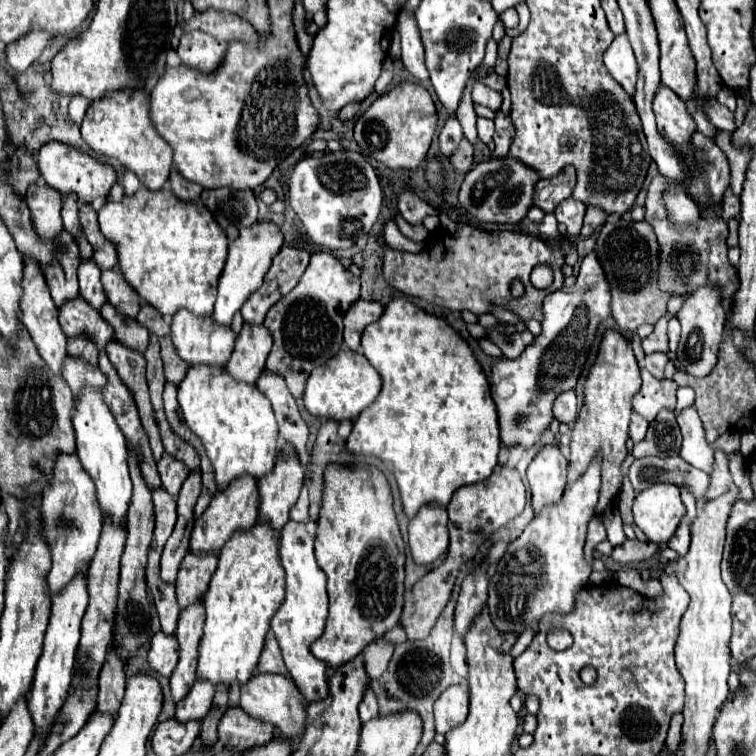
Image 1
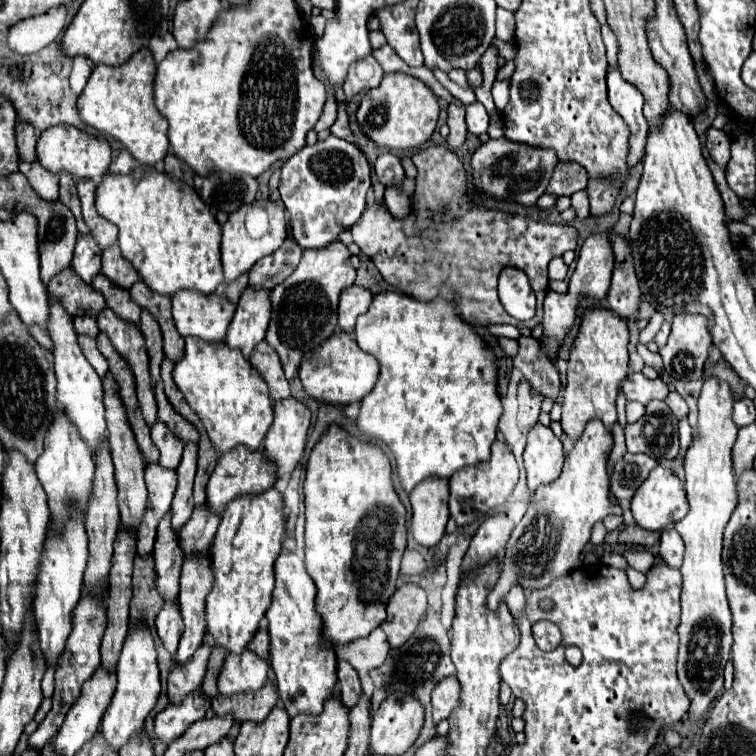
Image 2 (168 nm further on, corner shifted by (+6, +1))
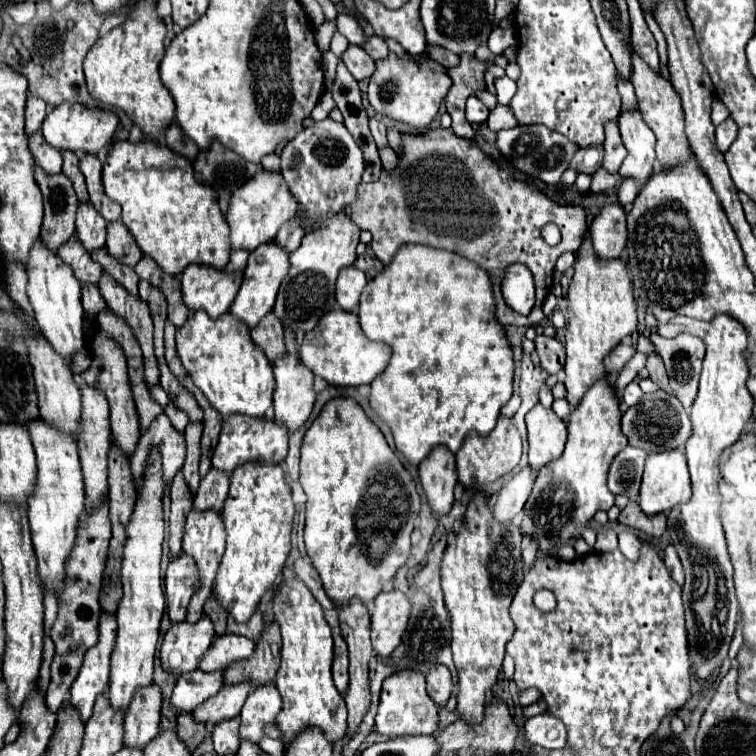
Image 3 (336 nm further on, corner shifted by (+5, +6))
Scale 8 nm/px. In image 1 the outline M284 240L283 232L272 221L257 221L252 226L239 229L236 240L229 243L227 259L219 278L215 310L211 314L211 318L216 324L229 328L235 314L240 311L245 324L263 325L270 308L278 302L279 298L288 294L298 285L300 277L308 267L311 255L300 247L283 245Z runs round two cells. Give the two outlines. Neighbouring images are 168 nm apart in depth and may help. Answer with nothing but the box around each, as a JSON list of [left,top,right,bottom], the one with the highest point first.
[[212,221,284,328],[239,245,310,325]]

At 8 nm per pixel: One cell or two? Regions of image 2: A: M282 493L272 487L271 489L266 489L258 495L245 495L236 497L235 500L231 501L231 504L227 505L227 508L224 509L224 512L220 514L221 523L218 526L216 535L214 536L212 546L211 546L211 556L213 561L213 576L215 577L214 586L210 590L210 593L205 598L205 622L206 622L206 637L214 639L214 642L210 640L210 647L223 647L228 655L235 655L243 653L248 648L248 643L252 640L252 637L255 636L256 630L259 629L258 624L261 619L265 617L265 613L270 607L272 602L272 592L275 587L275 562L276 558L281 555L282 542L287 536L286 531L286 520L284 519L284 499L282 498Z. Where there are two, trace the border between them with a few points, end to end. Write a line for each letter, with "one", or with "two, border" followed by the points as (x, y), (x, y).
A: one

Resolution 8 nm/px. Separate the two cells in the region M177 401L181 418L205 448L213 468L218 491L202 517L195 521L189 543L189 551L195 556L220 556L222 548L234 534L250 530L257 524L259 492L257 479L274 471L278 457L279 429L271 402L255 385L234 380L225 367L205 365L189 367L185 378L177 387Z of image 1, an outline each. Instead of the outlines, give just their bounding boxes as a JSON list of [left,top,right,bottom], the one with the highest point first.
[[177,365,279,491],[189,477,258,556]]

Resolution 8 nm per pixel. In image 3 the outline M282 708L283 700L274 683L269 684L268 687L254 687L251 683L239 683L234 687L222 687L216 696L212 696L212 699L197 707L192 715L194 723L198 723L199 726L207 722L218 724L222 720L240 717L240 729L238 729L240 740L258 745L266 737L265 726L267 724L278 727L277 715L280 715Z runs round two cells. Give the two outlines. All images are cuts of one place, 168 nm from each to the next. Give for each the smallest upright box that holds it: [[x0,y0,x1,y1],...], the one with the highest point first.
[[193,683,254,726],[240,683,283,745]]

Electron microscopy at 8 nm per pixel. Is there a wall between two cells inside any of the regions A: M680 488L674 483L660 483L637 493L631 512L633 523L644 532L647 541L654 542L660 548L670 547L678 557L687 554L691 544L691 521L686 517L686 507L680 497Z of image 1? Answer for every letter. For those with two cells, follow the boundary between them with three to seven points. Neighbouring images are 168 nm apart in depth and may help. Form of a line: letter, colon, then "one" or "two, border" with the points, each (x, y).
A: two, border (685, 515), (677, 524), (673, 536), (666, 545)

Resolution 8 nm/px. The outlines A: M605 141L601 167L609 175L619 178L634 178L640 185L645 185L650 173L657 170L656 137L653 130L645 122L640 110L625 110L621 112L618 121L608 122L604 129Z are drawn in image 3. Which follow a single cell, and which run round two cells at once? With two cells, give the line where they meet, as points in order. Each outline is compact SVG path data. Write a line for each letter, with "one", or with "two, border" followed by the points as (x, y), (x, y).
A: two, border (618, 121), (617, 126), (625, 149), (625, 156), (617, 172), (618, 175)

